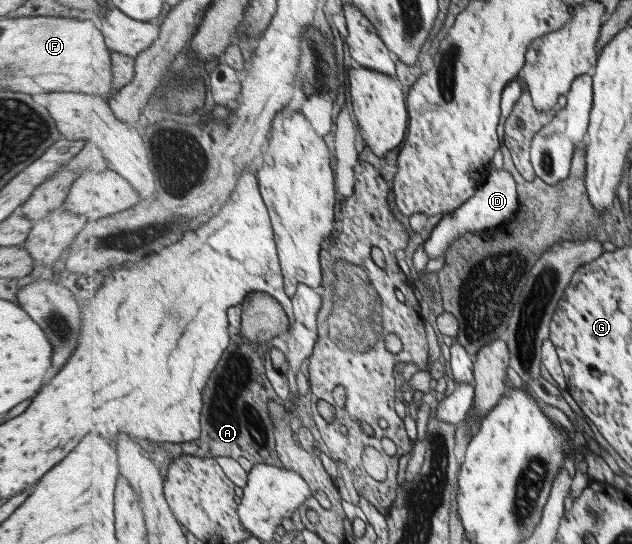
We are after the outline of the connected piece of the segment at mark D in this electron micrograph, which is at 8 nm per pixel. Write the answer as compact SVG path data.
M493 169L488 179L480 184L475 196L448 215L444 215L432 230L431 236L423 244L426 253L431 259L446 258L446 253L463 236L469 234L482 234L513 220L520 208L518 184L515 177L505 169Z

